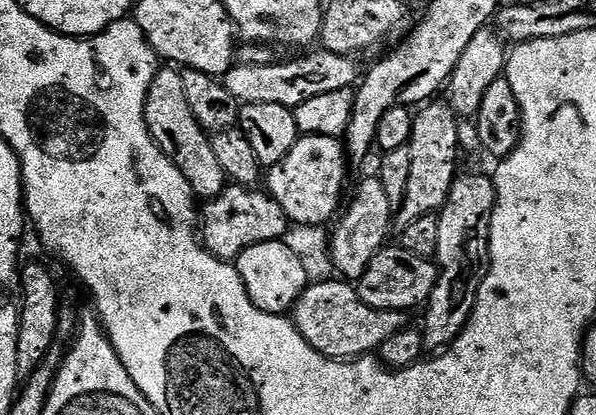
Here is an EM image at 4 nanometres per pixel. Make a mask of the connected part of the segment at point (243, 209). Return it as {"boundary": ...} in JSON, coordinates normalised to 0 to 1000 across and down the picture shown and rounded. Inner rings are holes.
{"boundary":[[[384,448],[362,482],[349,484],[342,494],[334,520],[334,569],[341,595],[366,627],[396,629],[408,602],[435,583],[473,576],[480,566],[477,559],[488,549],[488,533],[468,487],[461,487],[443,460],[424,460],[431,458],[418,448]]]}

